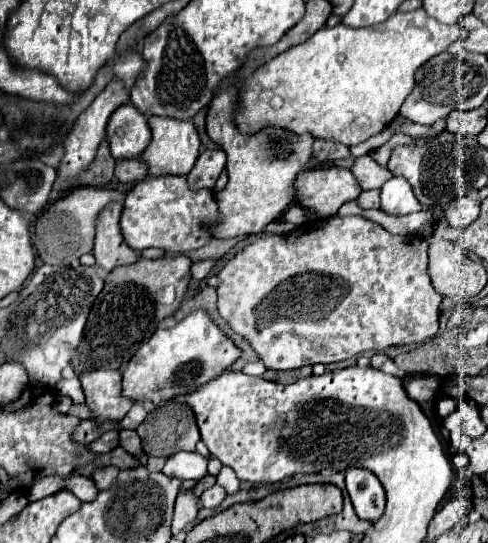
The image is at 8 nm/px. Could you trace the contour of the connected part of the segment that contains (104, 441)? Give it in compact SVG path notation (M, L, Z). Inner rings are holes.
M112 430L103 434L89 445L89 449L95 454L105 454L118 446L119 430Z

